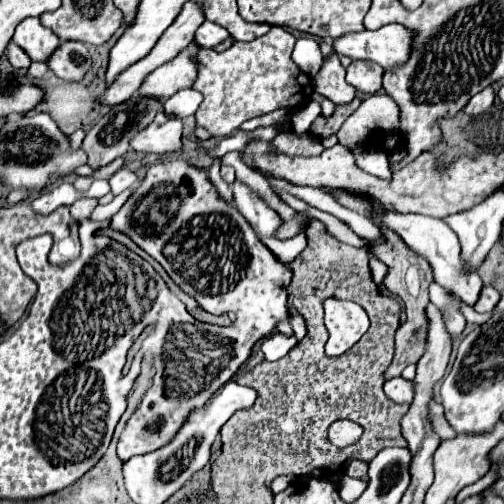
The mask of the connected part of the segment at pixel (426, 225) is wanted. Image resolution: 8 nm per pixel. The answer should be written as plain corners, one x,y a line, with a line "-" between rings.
328,190
328,194
340,202
342,206
362,214
364,218
370,218
374,224
378,224
380,228
386,228
386,230
392,230
396,234
400,234
400,238
422,258
426,258
426,262
430,264
432,268
432,274
434,274
434,280
452,290
460,300
464,300
466,304
474,306
476,312
484,314
484,312
490,312
494,310
494,306
498,304
500,300
500,294
498,290
494,290
492,286
484,286
482,288
482,278
478,276
478,270
466,270
466,260
462,258
462,248
460,248
460,240
458,236
452,232
452,228
440,220
440,218
432,218
432,216
424,216
424,214
404,214
404,212
398,212
398,210
386,210
380,206
378,200
374,200
372,196
366,196
366,194
360,194
360,192
348,192
348,190

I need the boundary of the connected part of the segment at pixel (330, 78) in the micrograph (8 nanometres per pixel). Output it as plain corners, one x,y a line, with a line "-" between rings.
332,52
330,56
324,58
322,68
312,78
314,92
326,96
334,104
346,104
346,102
350,102
354,98
356,90
344,80
344,76
346,76
346,70
340,64
338,56

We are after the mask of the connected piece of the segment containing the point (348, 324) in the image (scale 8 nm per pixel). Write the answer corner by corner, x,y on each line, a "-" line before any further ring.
326,298
322,306
329,334
325,354
328,357
344,354
368,330
368,314
358,304
338,298

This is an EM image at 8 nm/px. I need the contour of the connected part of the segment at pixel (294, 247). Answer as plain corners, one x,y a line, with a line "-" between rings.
302,230
296,236
291,239
281,242
281,240
276,238
266,238
264,236
259,236
260,240
272,251
272,253
285,264
289,264
307,246
307,239
305,230

